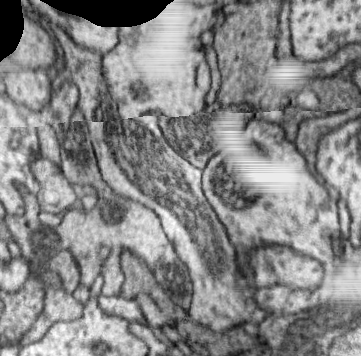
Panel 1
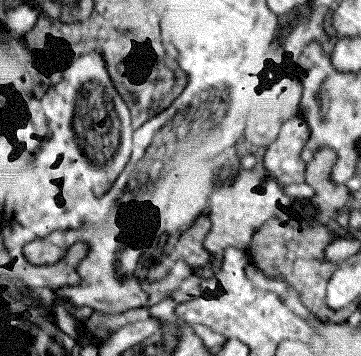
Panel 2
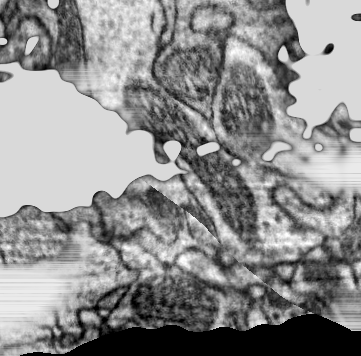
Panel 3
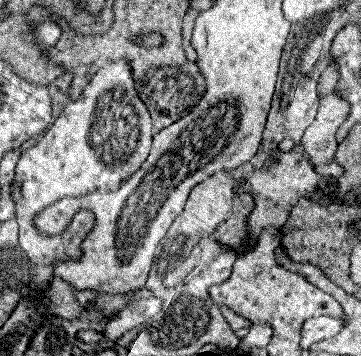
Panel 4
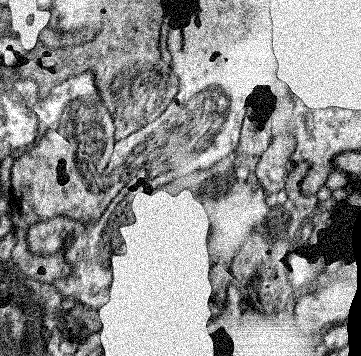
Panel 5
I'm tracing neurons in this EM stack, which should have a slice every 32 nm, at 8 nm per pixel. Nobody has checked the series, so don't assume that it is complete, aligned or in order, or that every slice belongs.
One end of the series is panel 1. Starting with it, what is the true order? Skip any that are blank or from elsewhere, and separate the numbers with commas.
1, 5, 2, 4, 3

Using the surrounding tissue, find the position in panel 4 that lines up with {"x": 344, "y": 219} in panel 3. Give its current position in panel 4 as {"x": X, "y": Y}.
{"x": 29, "y": 244}

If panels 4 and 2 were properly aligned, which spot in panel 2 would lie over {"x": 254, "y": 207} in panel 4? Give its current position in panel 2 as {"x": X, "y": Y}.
{"x": 215, "y": 229}

